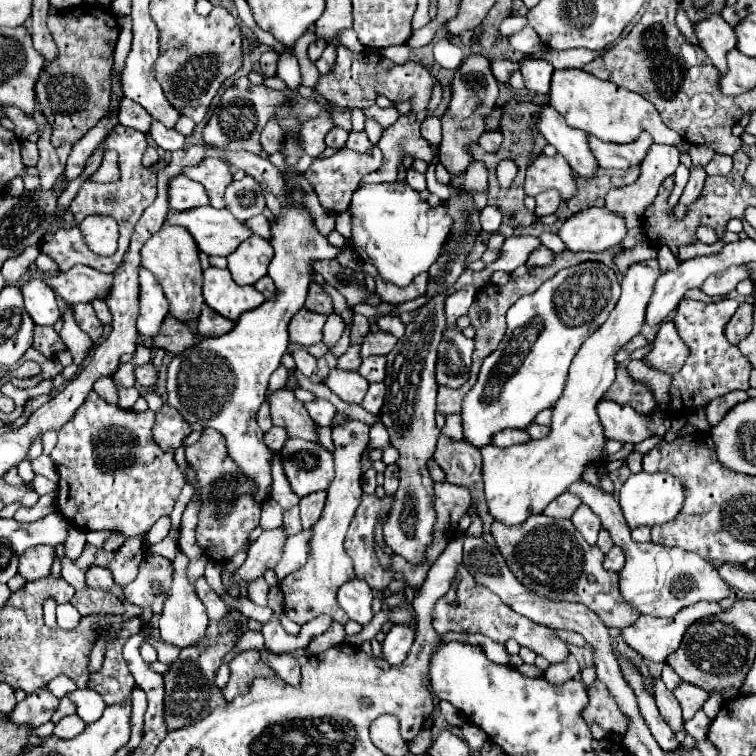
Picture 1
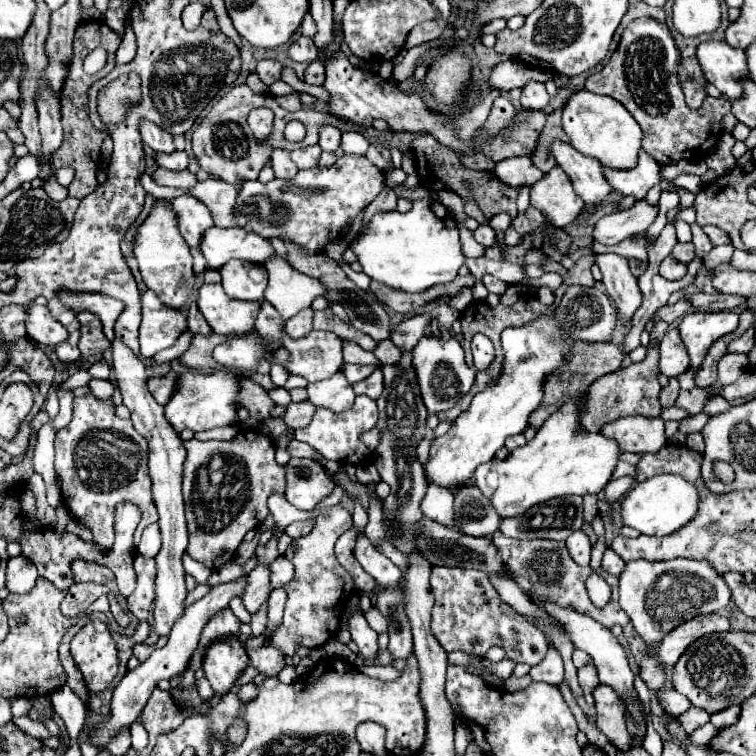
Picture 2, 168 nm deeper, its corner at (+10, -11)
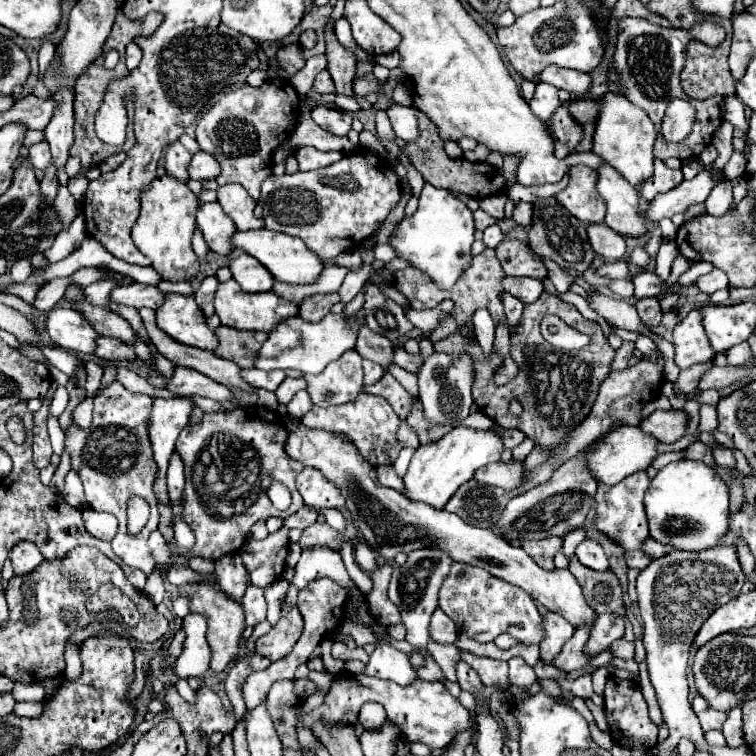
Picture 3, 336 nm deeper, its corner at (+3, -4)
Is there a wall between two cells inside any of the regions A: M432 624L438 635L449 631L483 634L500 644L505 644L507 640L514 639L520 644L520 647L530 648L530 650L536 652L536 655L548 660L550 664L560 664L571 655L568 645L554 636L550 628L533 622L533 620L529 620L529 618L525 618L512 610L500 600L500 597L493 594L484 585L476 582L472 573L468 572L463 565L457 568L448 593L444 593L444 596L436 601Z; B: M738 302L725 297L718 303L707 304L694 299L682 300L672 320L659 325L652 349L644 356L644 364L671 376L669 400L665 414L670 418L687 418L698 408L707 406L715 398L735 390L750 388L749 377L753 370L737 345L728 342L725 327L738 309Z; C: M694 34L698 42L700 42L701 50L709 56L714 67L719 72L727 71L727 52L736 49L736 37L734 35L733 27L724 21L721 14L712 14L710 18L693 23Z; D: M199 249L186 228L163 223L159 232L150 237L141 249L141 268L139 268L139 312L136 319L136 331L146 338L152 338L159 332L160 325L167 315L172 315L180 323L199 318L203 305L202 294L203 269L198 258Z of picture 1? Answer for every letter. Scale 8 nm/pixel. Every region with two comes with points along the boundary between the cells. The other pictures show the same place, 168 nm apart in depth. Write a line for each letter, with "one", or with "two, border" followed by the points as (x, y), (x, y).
A: one
B: two, border (670, 321), (673, 323), (677, 334), (688, 351), (685, 360), (671, 377)
C: one
D: two, border (141, 267), (145, 267), (159, 284), (168, 302), (169, 314)

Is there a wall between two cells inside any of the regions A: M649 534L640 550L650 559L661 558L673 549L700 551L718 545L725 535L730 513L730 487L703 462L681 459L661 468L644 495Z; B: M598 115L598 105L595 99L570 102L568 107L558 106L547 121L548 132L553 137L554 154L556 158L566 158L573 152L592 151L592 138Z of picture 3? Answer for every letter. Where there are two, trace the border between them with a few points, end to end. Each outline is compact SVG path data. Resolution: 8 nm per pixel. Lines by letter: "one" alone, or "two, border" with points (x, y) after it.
A: two, border (650, 535), (661, 543), (669, 544), (673, 548)
B: two, border (568, 107), (568, 114), (581, 129), (581, 138), (573, 149), (574, 151)

